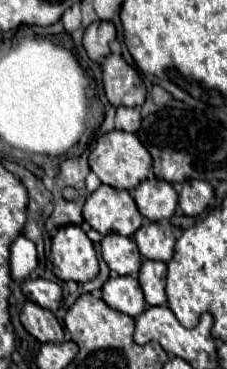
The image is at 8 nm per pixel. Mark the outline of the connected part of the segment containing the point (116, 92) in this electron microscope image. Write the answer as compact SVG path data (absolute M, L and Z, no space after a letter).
M108 55L104 65L104 91L114 107L142 105L146 99L146 87L134 67L130 67L120 55Z

